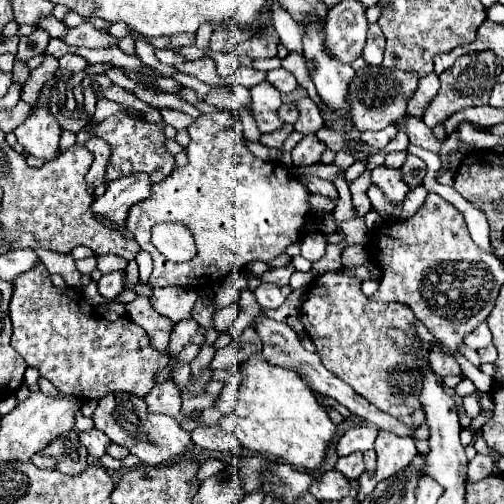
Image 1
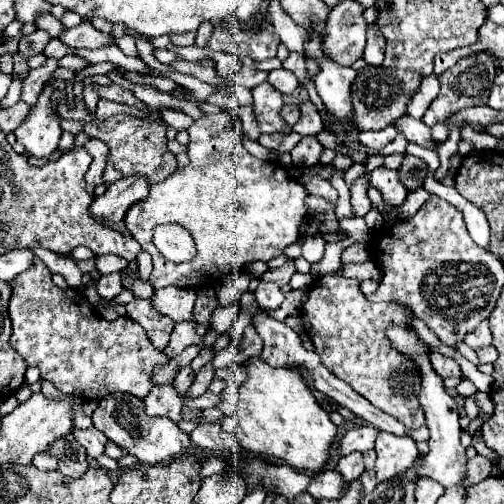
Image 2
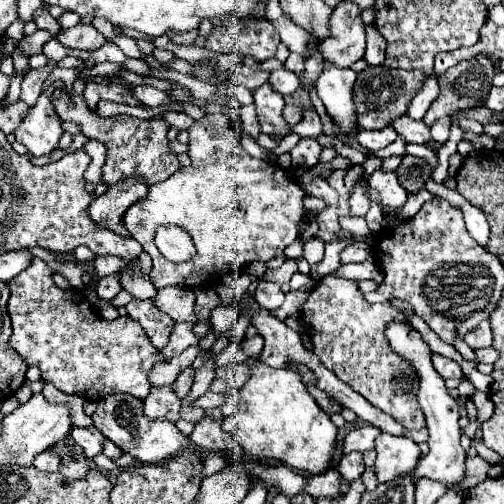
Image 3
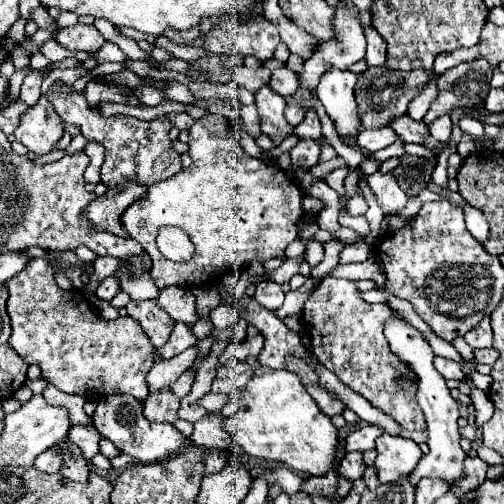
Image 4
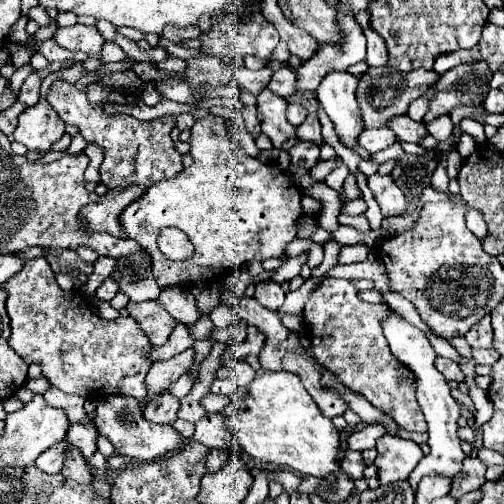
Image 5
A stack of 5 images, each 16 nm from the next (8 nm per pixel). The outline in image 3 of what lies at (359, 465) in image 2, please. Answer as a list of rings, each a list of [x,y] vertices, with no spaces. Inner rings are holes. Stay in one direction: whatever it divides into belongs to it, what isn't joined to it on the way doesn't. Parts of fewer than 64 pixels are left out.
[[[350,452],[338,462],[338,472],[344,476],[344,480],[352,482],[362,476],[364,472],[364,462],[362,462],[362,452]]]

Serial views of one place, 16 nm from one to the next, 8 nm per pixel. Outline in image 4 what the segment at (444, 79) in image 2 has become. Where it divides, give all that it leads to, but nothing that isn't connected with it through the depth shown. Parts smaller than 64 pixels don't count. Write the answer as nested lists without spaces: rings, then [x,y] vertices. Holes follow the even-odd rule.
[[[484,58],[458,64],[438,76],[438,96],[430,104],[424,124],[450,114],[460,106],[482,106],[490,92],[492,70]]]

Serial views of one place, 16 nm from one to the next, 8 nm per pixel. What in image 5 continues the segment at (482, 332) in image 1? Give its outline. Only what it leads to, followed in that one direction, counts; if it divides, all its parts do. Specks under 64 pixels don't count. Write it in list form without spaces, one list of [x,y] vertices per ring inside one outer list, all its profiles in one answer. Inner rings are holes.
[[[490,316],[478,320],[466,334],[466,340],[472,348],[492,348],[492,326]]]

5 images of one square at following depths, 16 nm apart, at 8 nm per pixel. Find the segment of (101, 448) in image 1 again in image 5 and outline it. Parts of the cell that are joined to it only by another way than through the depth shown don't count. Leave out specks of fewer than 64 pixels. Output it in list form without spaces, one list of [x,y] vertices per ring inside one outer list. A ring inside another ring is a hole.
[[[70,422],[66,432],[66,440],[76,448],[80,448],[80,452],[86,458],[90,458],[96,452],[96,438],[98,430],[92,422]]]

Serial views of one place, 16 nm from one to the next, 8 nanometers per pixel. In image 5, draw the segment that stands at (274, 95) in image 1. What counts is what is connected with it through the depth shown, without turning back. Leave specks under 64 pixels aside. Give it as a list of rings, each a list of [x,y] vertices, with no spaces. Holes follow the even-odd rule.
[[[268,88],[258,94],[258,110],[264,114],[262,132],[272,140],[274,148],[282,148],[286,140],[296,138],[296,126],[288,122],[286,106],[286,100],[280,96],[272,96]]]

